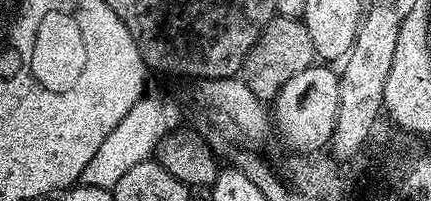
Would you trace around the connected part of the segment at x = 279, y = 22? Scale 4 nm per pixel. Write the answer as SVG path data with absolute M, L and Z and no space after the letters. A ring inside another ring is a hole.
M274 17L272 22L265 25L265 31L259 40L247 52L245 63L241 65L240 77L259 96L262 102L269 104L276 98L277 93L291 80L291 76L299 76L303 68L314 65L317 50L311 40L311 32L307 32L301 18Z

